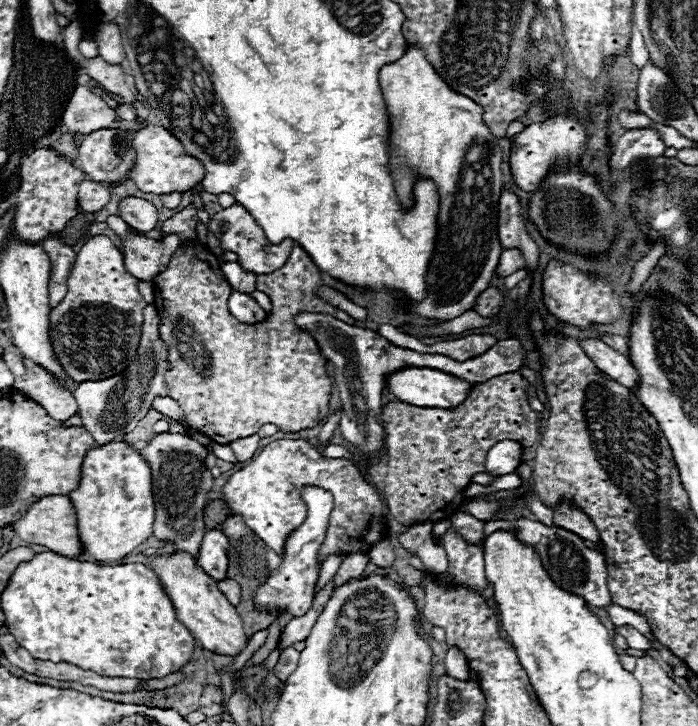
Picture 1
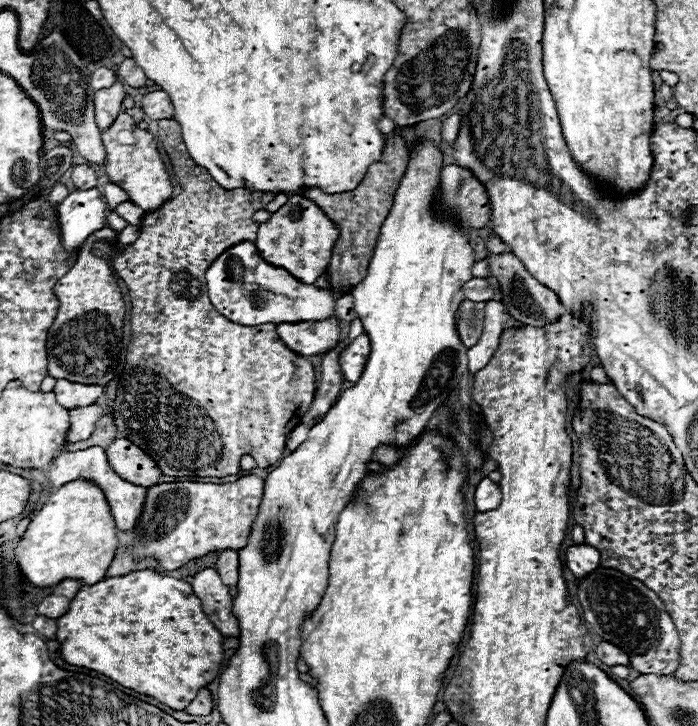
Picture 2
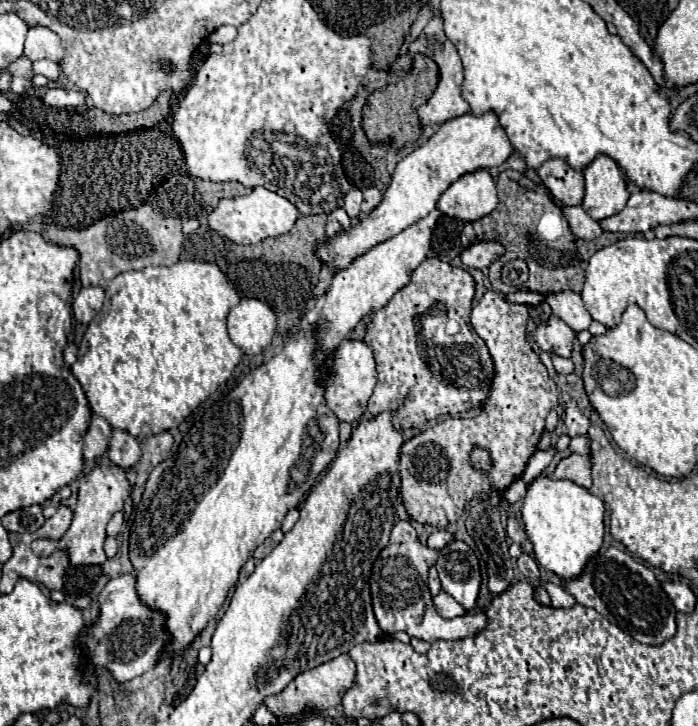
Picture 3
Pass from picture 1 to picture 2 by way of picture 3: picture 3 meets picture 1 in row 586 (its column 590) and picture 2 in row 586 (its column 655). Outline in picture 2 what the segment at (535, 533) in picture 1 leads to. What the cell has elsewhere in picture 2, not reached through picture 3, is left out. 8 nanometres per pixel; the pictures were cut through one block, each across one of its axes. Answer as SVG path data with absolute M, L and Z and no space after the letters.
M598 566L586 578L576 582L578 600L584 610L584 622L606 642L616 644L630 656L630 668L640 674L668 676L678 668L680 638L662 600L640 580L624 576L620 570Z

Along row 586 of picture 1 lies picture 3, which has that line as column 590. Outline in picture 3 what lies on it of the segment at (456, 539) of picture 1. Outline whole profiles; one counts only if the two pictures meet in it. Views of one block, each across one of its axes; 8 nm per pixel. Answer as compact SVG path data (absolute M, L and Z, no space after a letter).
M570 454L568 458L560 460L560 464L556 466L552 478L554 480L572 480L574 484L590 488L590 484L592 484L590 458L580 456L580 454Z

